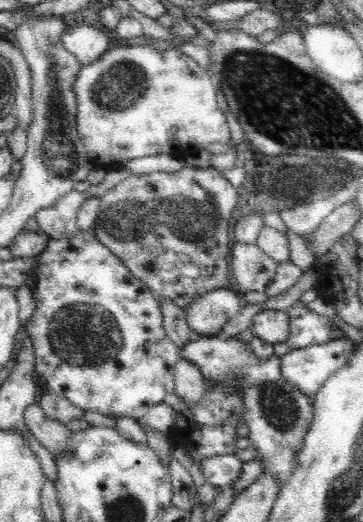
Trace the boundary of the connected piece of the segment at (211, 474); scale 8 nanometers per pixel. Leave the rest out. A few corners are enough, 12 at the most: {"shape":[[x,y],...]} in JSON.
{"shape":[[236,455],[204,457],[207,485],[230,486],[242,473]]}

